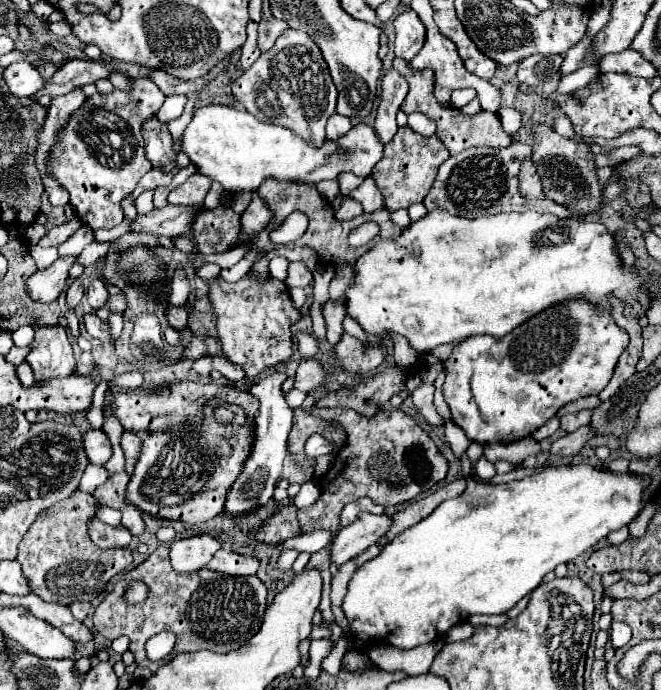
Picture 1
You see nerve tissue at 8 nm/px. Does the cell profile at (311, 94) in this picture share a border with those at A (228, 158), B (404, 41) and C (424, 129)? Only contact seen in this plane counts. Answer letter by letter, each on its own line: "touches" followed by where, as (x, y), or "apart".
A: touches (282, 126)
B: apart
C: apart

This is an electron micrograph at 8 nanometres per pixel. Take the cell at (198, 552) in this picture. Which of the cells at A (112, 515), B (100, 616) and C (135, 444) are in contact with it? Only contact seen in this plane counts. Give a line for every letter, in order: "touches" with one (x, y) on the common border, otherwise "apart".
A: apart
B: touches (177, 570)
C: apart

